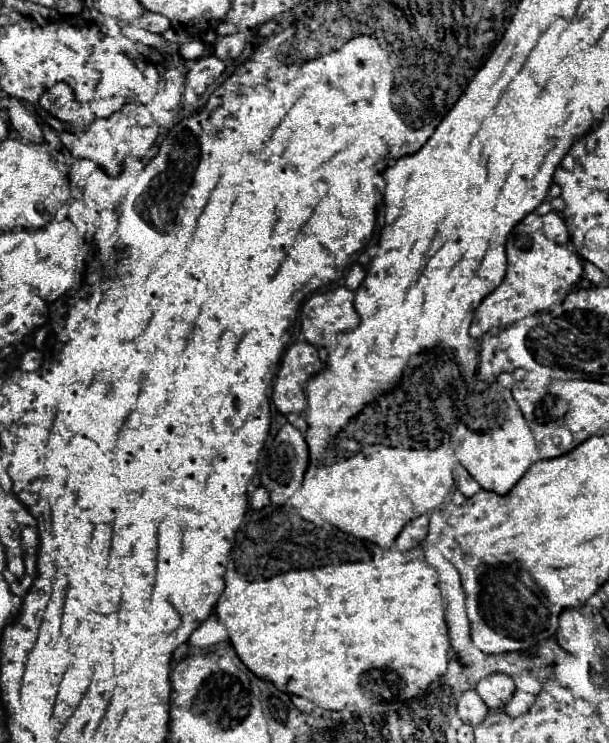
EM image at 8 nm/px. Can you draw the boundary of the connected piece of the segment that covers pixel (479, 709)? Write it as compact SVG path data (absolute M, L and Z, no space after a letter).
M474 689L464 691L464 693L460 695L460 699L458 699L458 705L456 705L456 715L458 715L464 723L468 723L468 725L472 725L472 727L484 721L486 711L488 711L488 707L486 707L484 701L476 695Z

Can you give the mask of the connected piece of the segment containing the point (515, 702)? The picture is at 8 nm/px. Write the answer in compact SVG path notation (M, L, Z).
M514 691L514 695L512 695L512 699L508 701L508 705L502 709L506 715L510 715L510 717L518 717L518 715L522 715L522 713L526 713L530 707L532 707L532 703L534 703L534 699L536 699L536 695L534 693L524 693L524 691Z

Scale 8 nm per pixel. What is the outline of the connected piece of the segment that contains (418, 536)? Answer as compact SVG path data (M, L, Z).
M420 515L420 517L414 517L410 519L402 529L400 533L396 535L394 539L394 549L398 551L408 551L412 547L416 547L428 533L428 517L426 515Z

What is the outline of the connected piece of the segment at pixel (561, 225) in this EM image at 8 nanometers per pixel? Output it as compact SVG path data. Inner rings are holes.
M550 211L544 217L544 235L556 243L564 243L568 239L568 229L558 211Z

